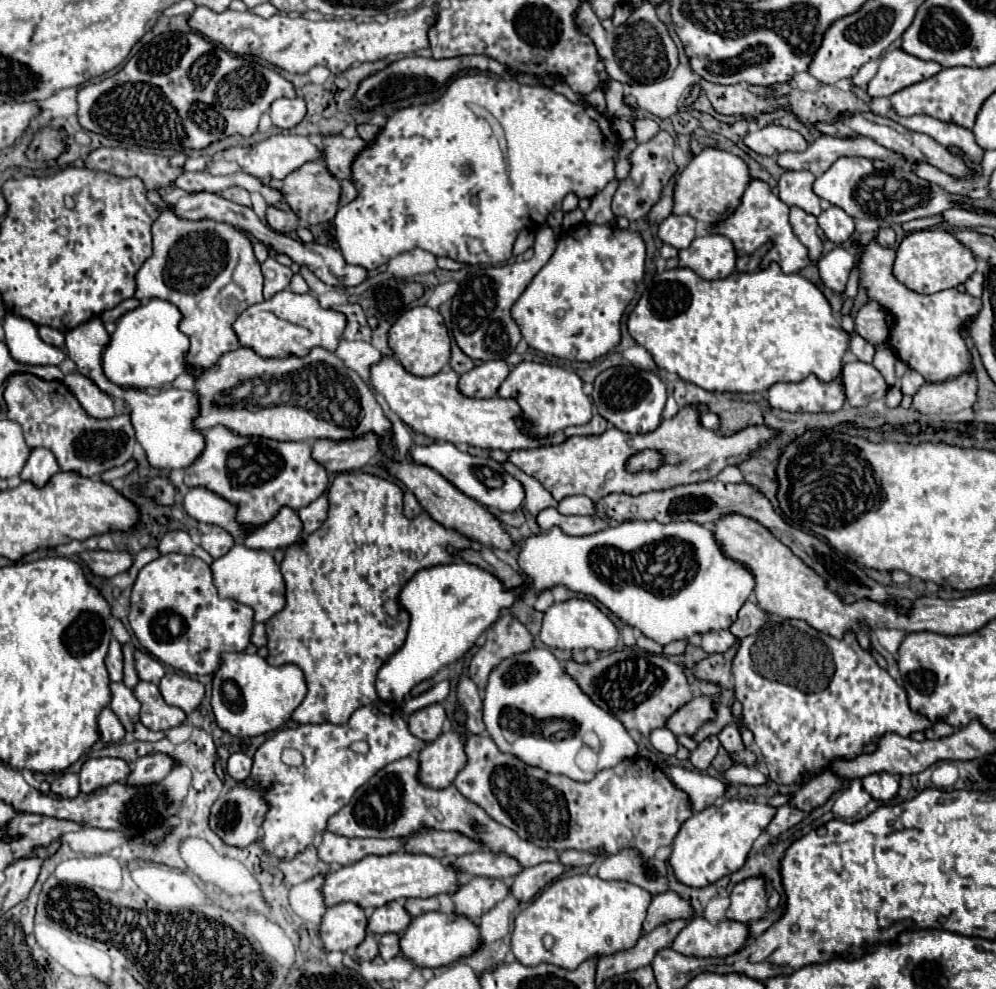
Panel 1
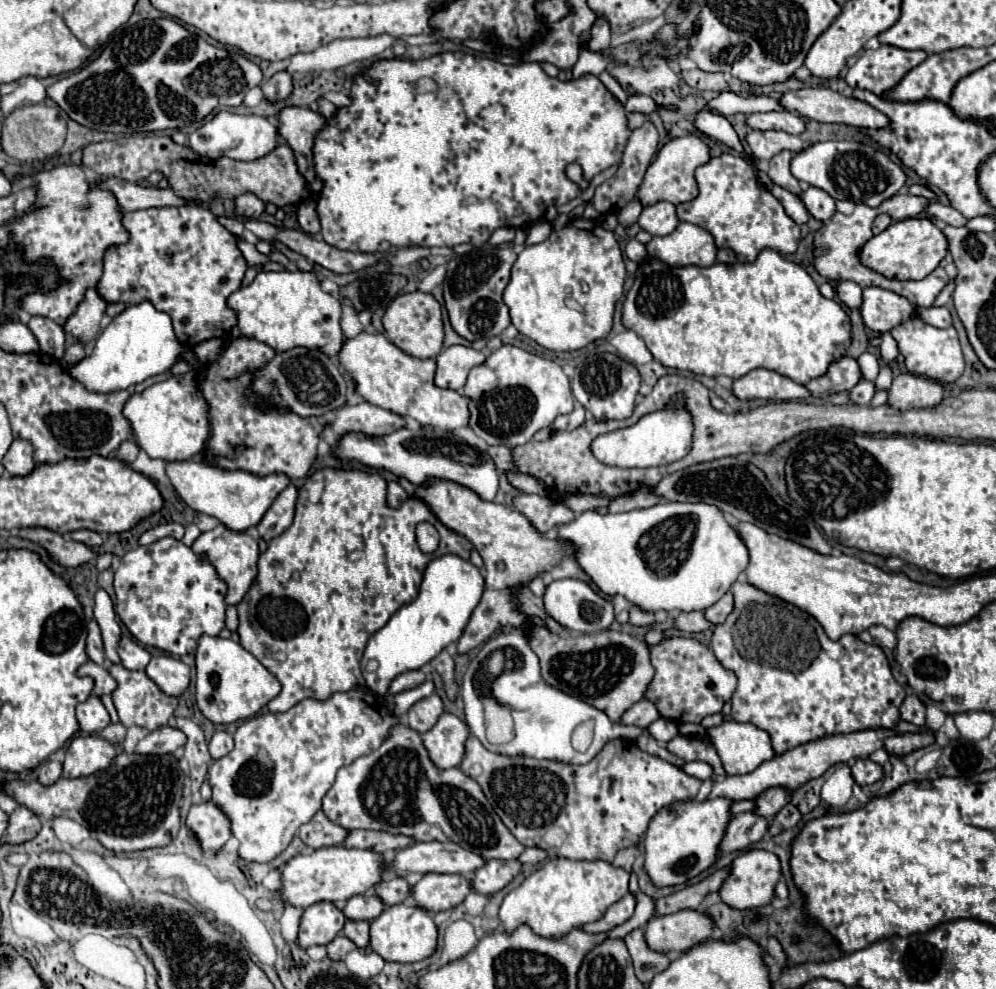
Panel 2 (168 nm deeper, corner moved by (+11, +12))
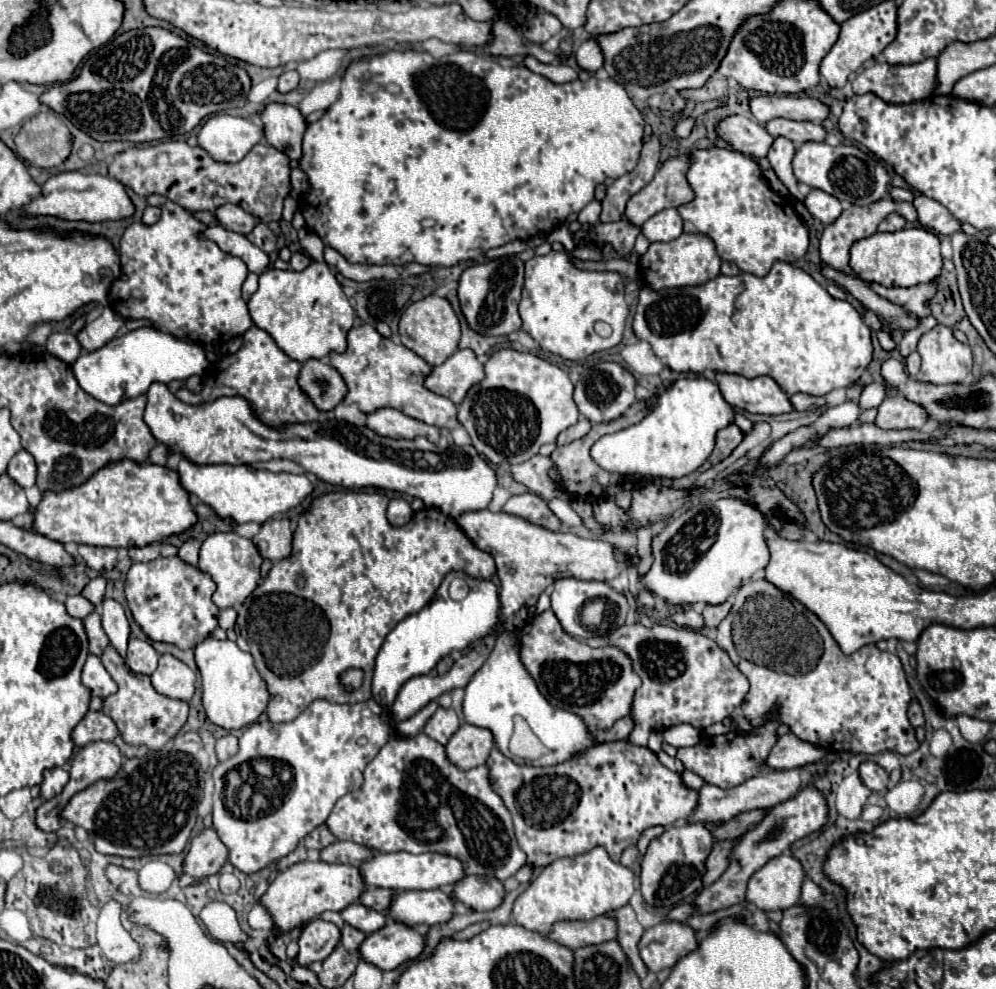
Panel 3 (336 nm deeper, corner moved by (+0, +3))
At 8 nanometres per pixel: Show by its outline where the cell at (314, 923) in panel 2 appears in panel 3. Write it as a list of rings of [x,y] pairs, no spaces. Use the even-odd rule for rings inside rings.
[[[323,919],[309,921],[299,935],[299,953],[295,961],[303,967],[315,961],[323,961],[337,947],[341,939],[341,931],[337,925],[327,923]]]

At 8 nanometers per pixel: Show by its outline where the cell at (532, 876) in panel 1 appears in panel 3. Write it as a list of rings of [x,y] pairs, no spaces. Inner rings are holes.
[[[465,875],[453,885],[451,897],[473,911],[491,911],[503,901],[503,883],[493,877]]]

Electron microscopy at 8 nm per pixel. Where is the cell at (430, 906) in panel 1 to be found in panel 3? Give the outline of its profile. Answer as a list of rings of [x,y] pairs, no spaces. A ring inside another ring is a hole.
[[[365,885],[363,893],[361,893],[361,897],[359,897],[359,903],[365,905],[365,907],[369,907],[369,909],[375,909],[375,911],[379,911],[379,913],[387,913],[391,899],[393,899],[393,891]]]

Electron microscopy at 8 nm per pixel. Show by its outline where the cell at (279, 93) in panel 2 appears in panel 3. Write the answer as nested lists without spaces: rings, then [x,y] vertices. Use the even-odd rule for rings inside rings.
[[[285,71],[279,77],[279,91],[289,93],[299,85],[299,73],[297,71]]]

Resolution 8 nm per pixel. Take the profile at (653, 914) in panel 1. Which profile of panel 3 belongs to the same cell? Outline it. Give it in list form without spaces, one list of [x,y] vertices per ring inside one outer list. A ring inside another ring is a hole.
[[[595,917],[591,921],[559,921],[547,933],[547,939],[557,941],[563,947],[579,949],[585,945],[605,943],[617,937],[617,925],[613,919]]]

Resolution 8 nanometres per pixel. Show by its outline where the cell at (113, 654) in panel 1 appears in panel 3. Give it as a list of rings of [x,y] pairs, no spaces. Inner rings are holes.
[[[97,611],[89,613],[83,619],[83,625],[85,625],[87,639],[89,639],[89,651],[95,653],[95,655],[101,655],[103,649],[109,645],[109,639],[107,639],[103,627],[101,627],[101,615]]]

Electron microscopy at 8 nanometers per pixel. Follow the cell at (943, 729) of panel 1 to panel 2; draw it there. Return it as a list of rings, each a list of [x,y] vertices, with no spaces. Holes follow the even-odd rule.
[[[908,696],[904,700],[904,704],[900,706],[900,714],[902,714],[902,720],[906,720],[914,726],[922,728],[926,724],[926,708],[916,696]]]

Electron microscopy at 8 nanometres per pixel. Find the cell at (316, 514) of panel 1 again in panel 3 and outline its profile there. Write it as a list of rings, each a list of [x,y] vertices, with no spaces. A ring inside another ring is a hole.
[[[273,517],[261,525],[261,531],[251,539],[263,559],[279,561],[291,553],[291,529],[287,517]]]

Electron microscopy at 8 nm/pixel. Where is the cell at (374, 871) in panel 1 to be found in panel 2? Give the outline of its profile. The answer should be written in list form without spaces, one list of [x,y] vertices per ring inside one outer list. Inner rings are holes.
[[[330,846],[320,848],[308,854],[298,854],[290,862],[286,862],[282,870],[282,882],[280,896],[284,902],[296,906],[296,908],[308,908],[316,902],[340,902],[348,900],[352,896],[364,894],[382,880],[382,874],[386,870],[386,858],[378,852],[360,850],[360,848],[346,848],[346,846]]]

